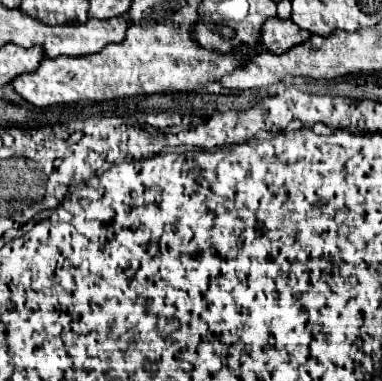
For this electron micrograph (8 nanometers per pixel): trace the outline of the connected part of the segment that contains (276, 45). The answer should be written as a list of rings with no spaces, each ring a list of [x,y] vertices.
[[[271,17],[265,21],[261,29],[261,39],[267,51],[271,53],[285,53],[289,47],[295,47],[297,43],[303,43],[309,39],[309,31],[297,27],[291,19],[279,19]]]

